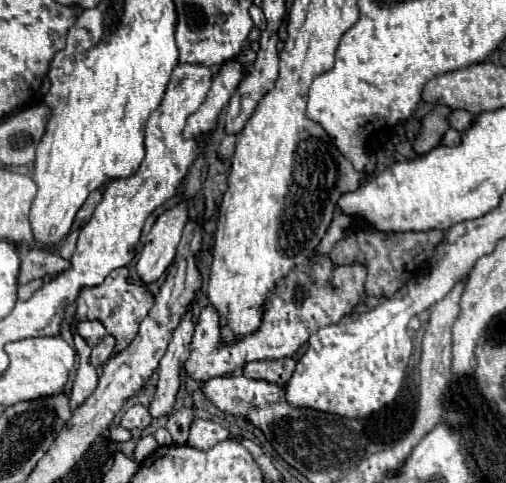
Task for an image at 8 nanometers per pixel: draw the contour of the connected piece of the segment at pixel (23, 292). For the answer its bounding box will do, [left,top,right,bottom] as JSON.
[17,279,44,300]

